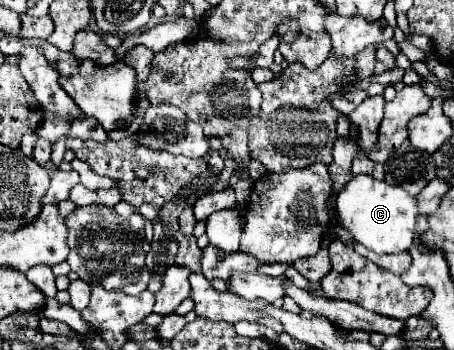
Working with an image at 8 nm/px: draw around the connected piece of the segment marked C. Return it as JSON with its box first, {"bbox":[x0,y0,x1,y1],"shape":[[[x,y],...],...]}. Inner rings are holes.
{"bbox":[336,175,418,255],"shape":[[[356,175],[340,191],[336,213],[340,227],[348,229],[358,243],[378,255],[402,253],[412,247],[418,219],[418,201],[398,185],[388,185],[386,181],[378,181],[370,175]]]}

